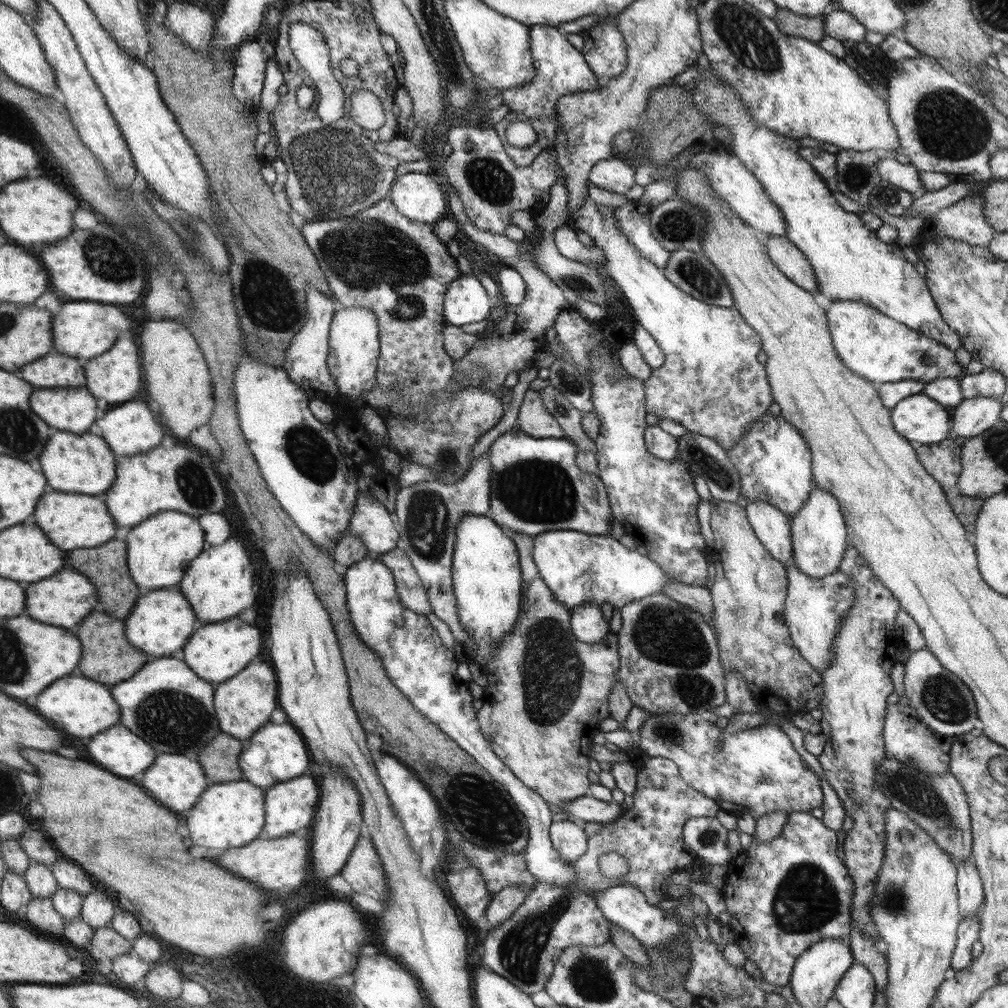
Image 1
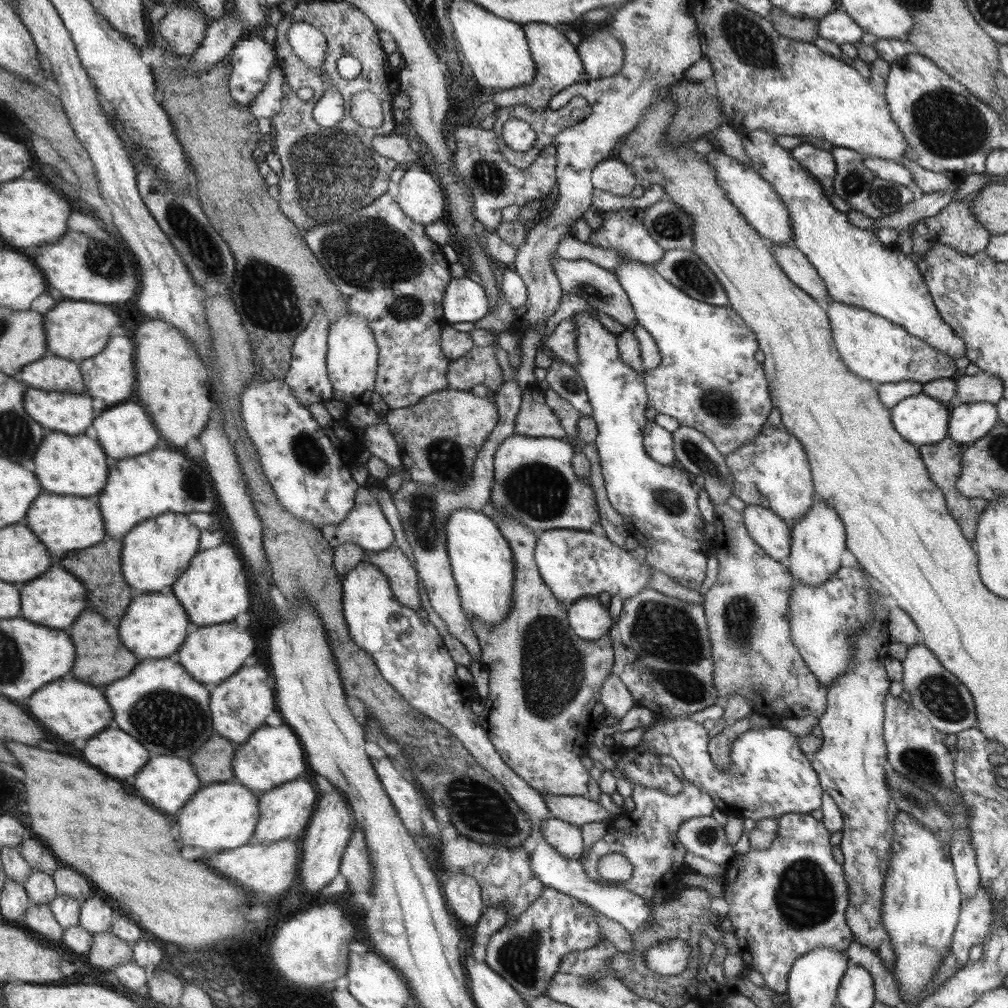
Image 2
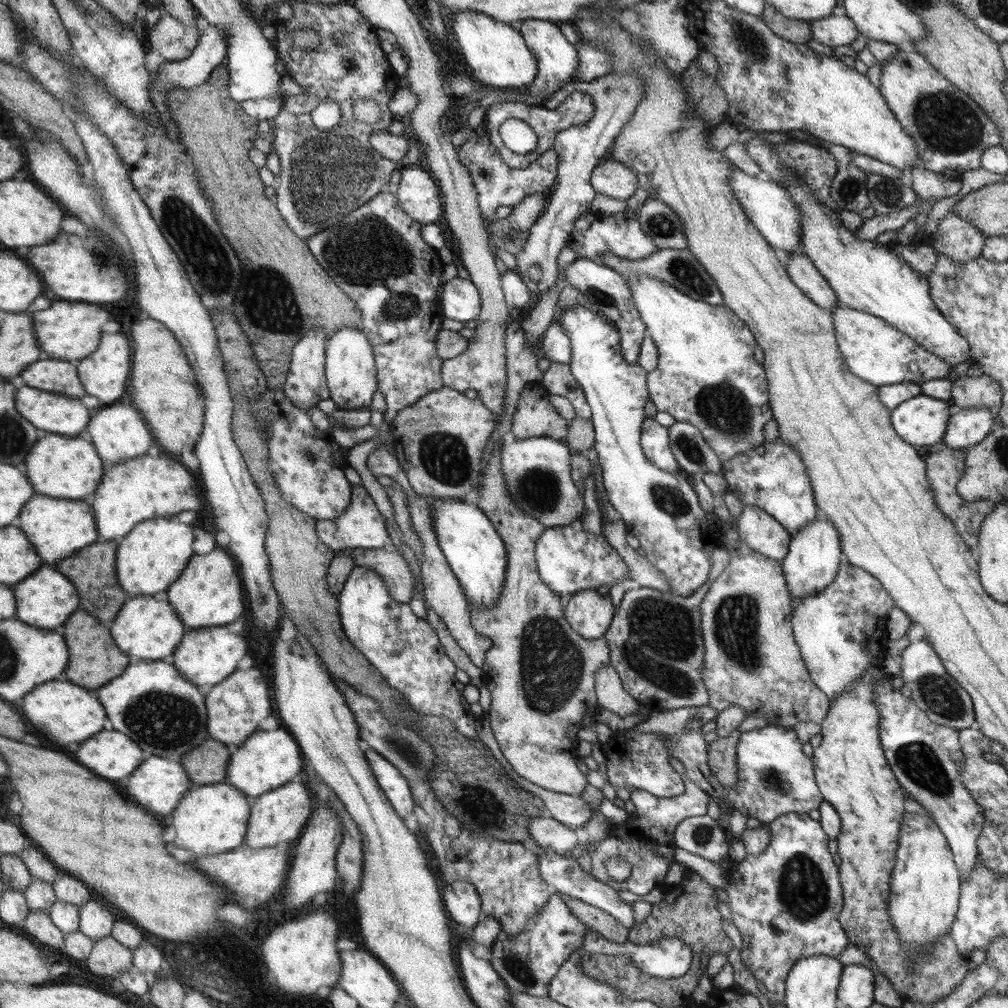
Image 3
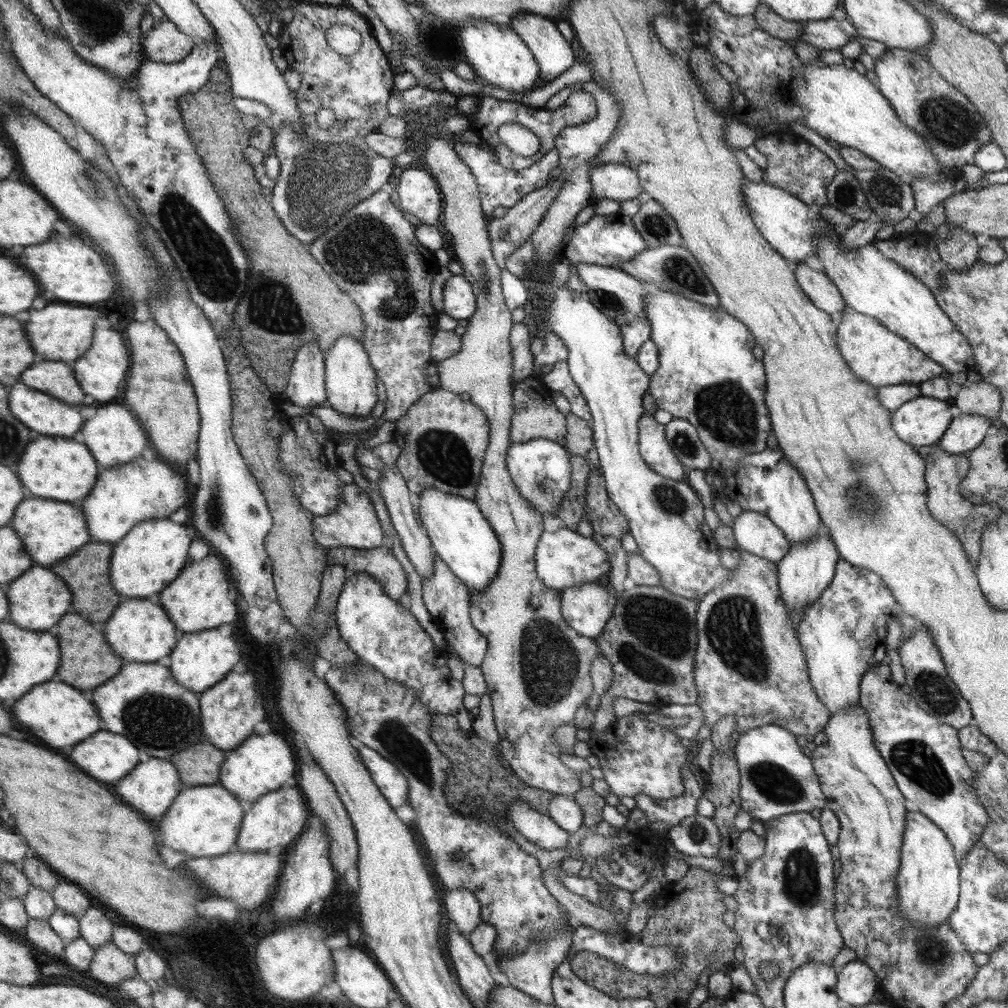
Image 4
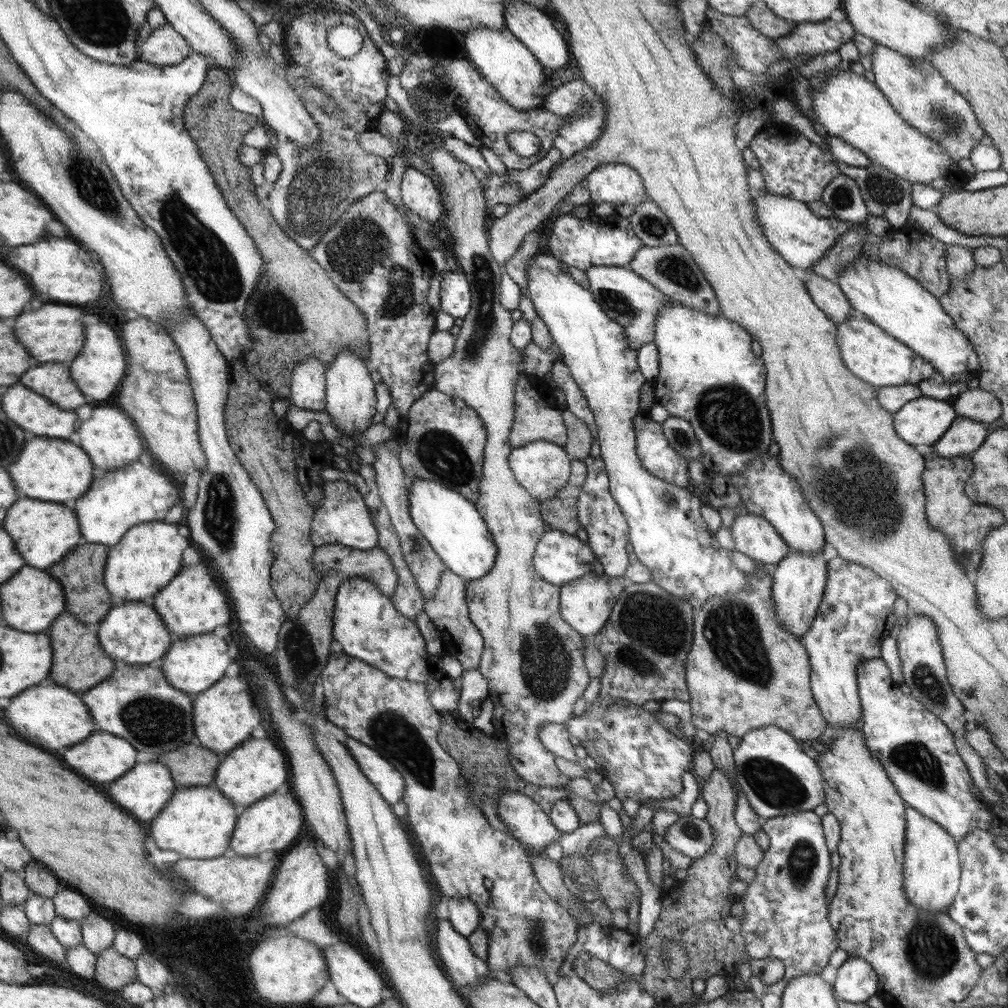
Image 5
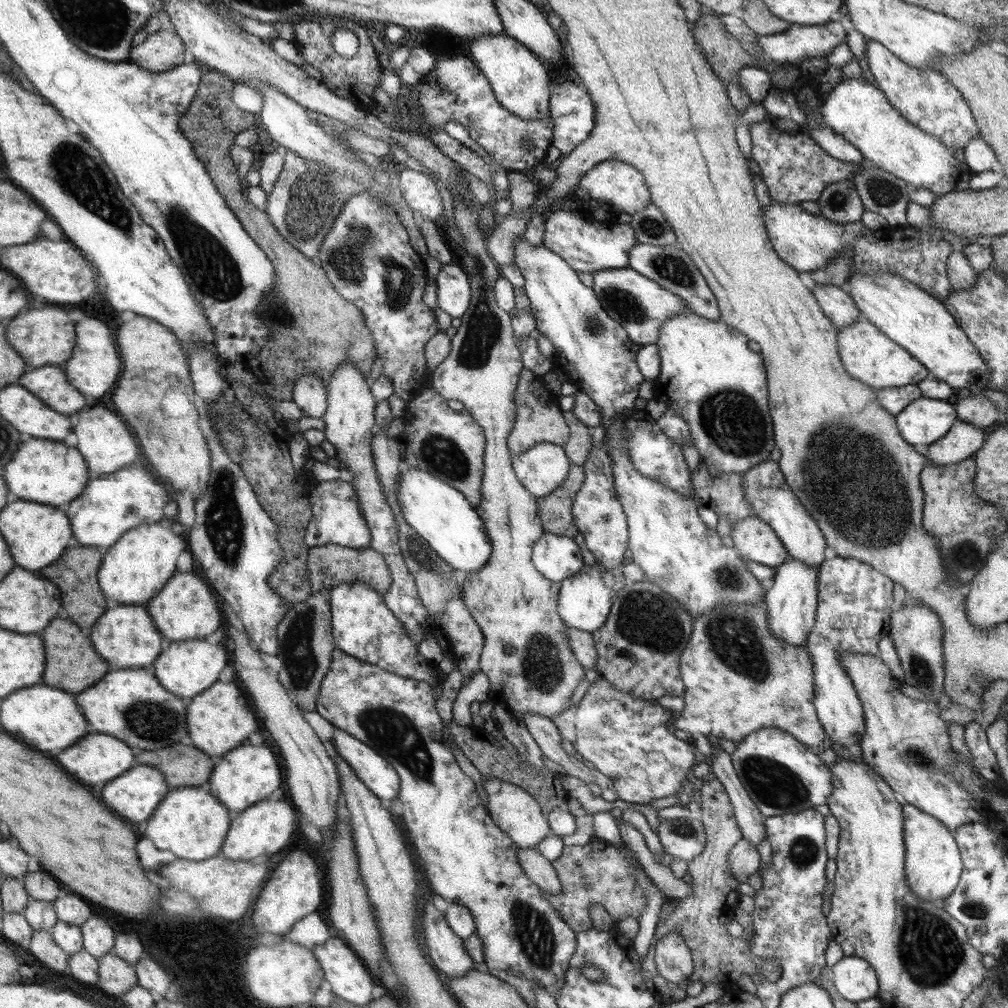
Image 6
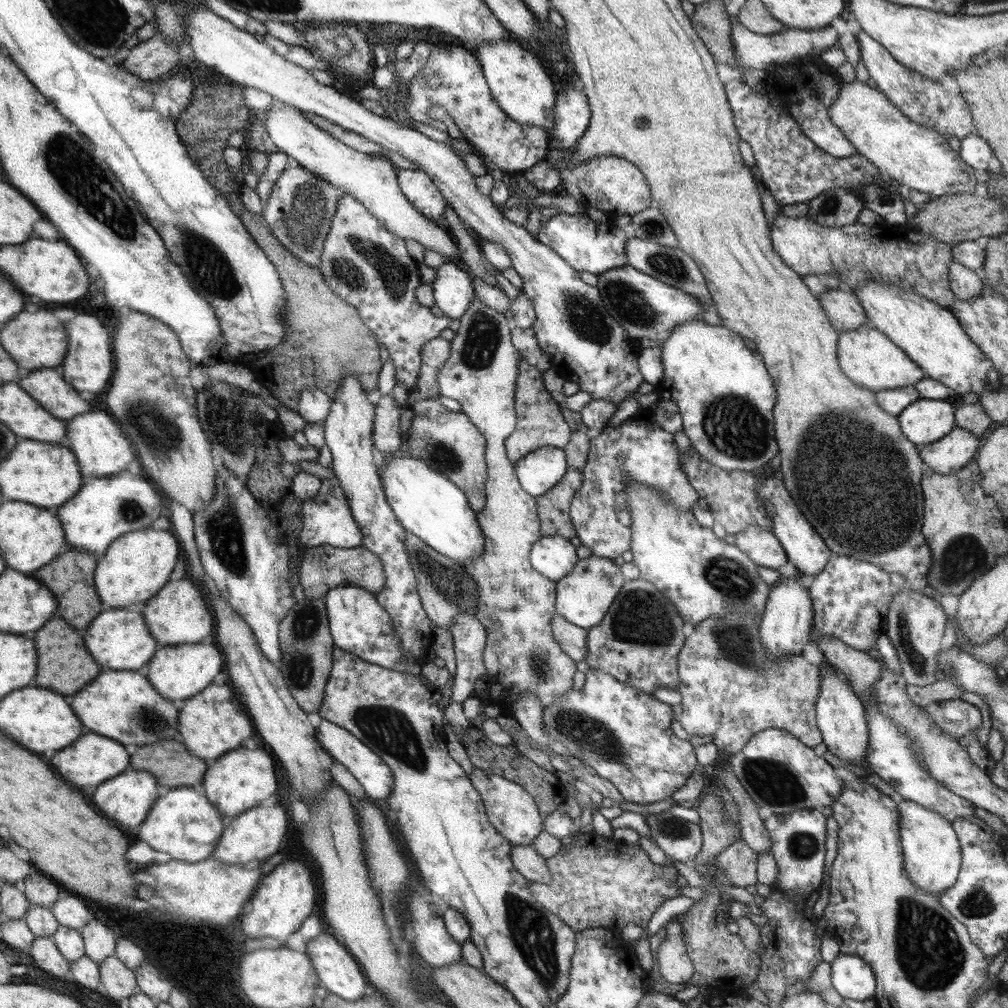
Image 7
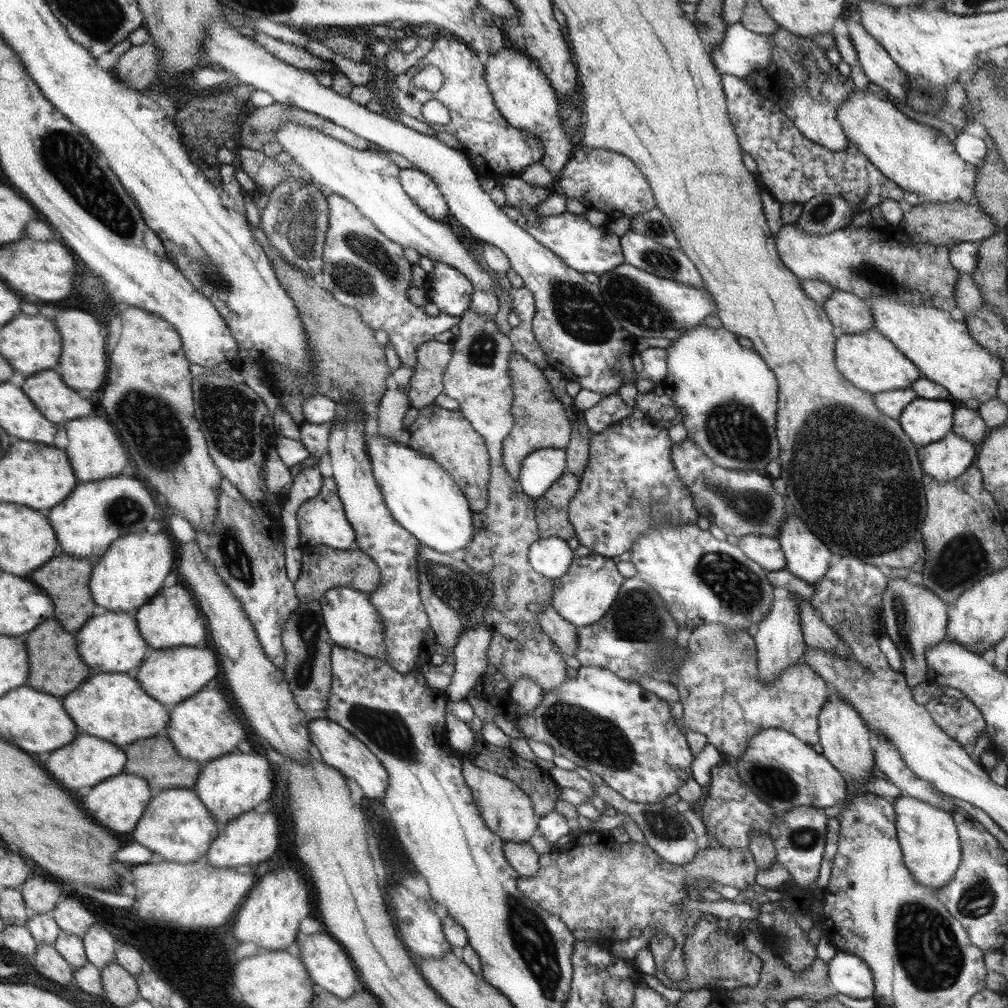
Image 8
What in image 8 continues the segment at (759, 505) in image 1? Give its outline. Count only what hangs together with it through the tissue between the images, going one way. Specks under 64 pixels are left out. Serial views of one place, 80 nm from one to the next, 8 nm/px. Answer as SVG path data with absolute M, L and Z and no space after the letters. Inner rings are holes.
M748 534L739 539L737 546L742 553L764 571L784 570L786 560L776 537Z

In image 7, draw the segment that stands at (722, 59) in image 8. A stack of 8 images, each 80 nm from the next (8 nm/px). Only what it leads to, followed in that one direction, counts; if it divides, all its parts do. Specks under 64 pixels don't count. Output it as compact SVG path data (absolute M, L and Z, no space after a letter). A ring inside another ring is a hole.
M734 23L731 28L731 39L733 42L734 55L736 55L737 70L741 75L750 68L754 70L768 71L777 64L789 63L790 60L816 54L820 56L829 48L838 46L838 33L831 26L818 28L816 30L798 30L797 28L788 28L778 34L756 34L748 30L741 23Z

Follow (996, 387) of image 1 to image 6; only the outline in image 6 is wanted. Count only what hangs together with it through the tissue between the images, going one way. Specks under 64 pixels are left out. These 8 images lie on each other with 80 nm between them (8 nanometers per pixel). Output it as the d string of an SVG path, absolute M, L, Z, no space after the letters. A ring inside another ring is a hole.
M972 394L966 399L959 399L954 404L957 417L976 428L992 426L996 420L1002 419L1001 412L987 396Z

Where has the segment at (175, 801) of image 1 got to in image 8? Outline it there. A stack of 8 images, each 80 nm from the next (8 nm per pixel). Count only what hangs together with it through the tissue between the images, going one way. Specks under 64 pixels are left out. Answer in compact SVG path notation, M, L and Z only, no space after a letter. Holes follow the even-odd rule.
M122 772L108 778L108 782L100 782L100 786L96 786L96 790L88 794L88 798L82 798L82 802L84 802L84 810L88 810L88 814L92 814L96 822L100 822L102 826L108 826L108 830L116 830L122 834L136 829L152 796L154 796L154 790L146 778Z

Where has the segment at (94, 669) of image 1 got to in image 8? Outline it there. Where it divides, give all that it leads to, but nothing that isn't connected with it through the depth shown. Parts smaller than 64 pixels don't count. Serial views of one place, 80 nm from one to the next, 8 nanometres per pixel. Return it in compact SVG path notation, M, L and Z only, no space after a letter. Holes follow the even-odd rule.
M53 618L30 631L23 641L26 642L28 653L30 653L31 676L27 685L38 691L46 691L47 694L63 698L94 675L92 668L79 654L75 632L68 631L62 623Z

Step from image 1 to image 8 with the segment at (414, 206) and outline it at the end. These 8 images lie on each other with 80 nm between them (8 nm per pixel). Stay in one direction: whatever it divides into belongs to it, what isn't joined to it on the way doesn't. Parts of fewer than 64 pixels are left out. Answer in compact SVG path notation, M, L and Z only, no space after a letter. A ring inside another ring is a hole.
M406 168L399 173L399 181L407 195L433 219L442 220L448 216L447 200L444 200L431 175L414 168Z

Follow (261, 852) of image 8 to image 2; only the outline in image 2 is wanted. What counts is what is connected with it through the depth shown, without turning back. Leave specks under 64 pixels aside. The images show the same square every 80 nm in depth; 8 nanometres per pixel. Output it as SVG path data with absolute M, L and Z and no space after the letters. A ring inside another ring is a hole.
M296 779L282 786L276 786L267 793L259 794L261 817L251 841L253 843L272 843L290 839L290 836L296 836L296 834L302 835L302 830L306 828L312 816L314 804L316 804L316 792L308 780Z

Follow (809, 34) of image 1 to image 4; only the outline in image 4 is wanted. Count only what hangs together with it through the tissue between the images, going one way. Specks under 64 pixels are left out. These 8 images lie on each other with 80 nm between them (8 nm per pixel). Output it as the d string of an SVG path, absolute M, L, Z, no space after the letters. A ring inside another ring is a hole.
M760 3L753 17L758 21L764 32L783 41L794 42L799 40L803 33L803 23L789 21L778 16L767 4Z

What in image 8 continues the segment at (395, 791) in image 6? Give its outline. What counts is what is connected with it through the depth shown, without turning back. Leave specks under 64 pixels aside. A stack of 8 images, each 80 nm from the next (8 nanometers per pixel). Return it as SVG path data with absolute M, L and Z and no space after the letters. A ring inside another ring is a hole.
M326 717L311 719L308 727L311 742L315 743L322 760L327 762L328 766L335 766L344 776L354 778L368 800L384 796L390 784L387 767L372 754L371 749L361 739L356 738L347 727L340 726L340 723Z

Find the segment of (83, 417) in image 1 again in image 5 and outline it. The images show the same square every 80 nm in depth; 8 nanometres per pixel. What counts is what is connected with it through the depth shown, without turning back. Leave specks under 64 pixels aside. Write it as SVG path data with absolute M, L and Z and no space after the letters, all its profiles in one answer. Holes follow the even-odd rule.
M22 381L16 386L9 386L1 390L3 411L7 417L15 422L30 436L52 436L52 438L67 439L76 428L76 413L74 410L60 410L54 402L44 398L42 394L36 394L30 387L24 386Z

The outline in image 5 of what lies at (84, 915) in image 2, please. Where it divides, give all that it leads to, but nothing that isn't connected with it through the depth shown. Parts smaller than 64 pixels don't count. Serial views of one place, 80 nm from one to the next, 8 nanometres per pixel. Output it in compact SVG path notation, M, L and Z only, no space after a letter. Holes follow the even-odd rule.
M91 912L80 921L80 926L83 945L90 952L98 955L112 946L114 926L106 918L98 916L96 912Z

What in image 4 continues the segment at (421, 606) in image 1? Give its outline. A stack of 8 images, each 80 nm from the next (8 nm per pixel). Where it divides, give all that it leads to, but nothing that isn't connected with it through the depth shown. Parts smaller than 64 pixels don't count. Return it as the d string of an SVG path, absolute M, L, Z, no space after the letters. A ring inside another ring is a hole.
M349 547L328 549L327 566L344 567L346 579L356 572L364 572L379 580L388 596L403 601L408 590L408 576L395 558L392 550L384 547L376 549L354 549Z

